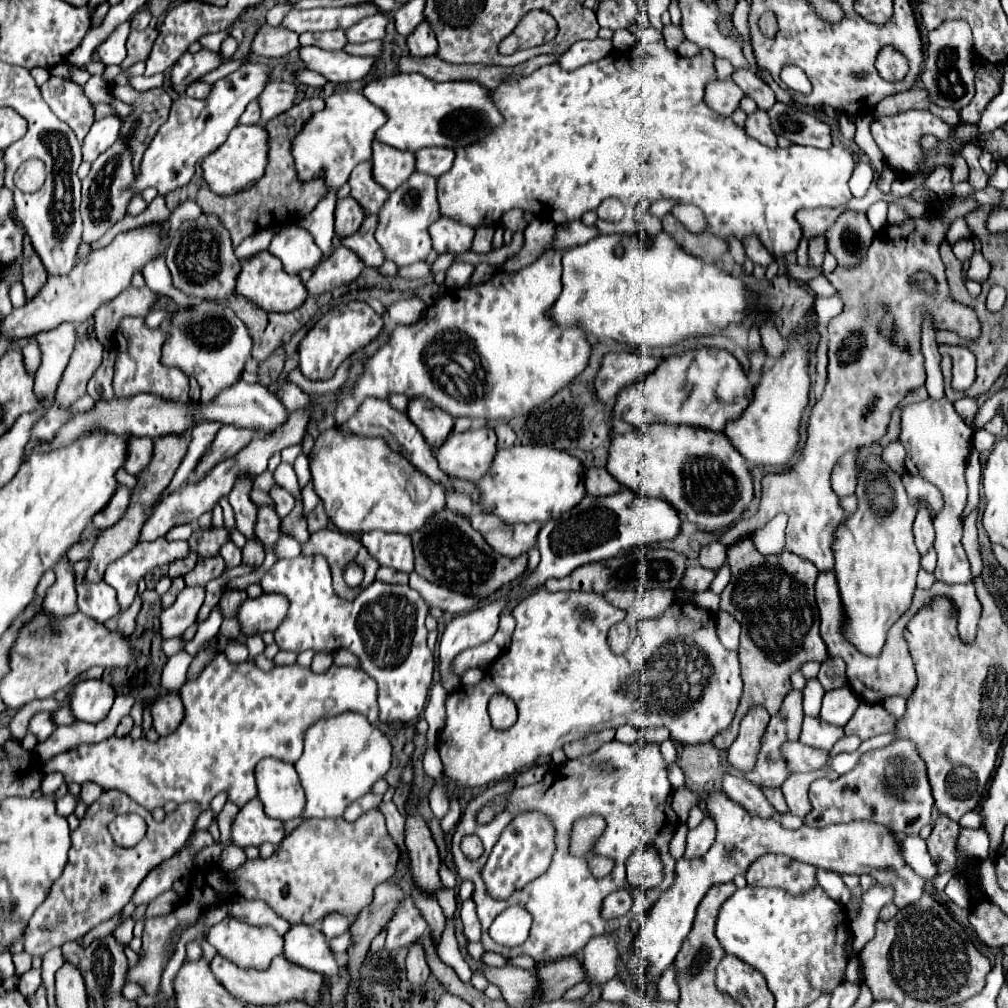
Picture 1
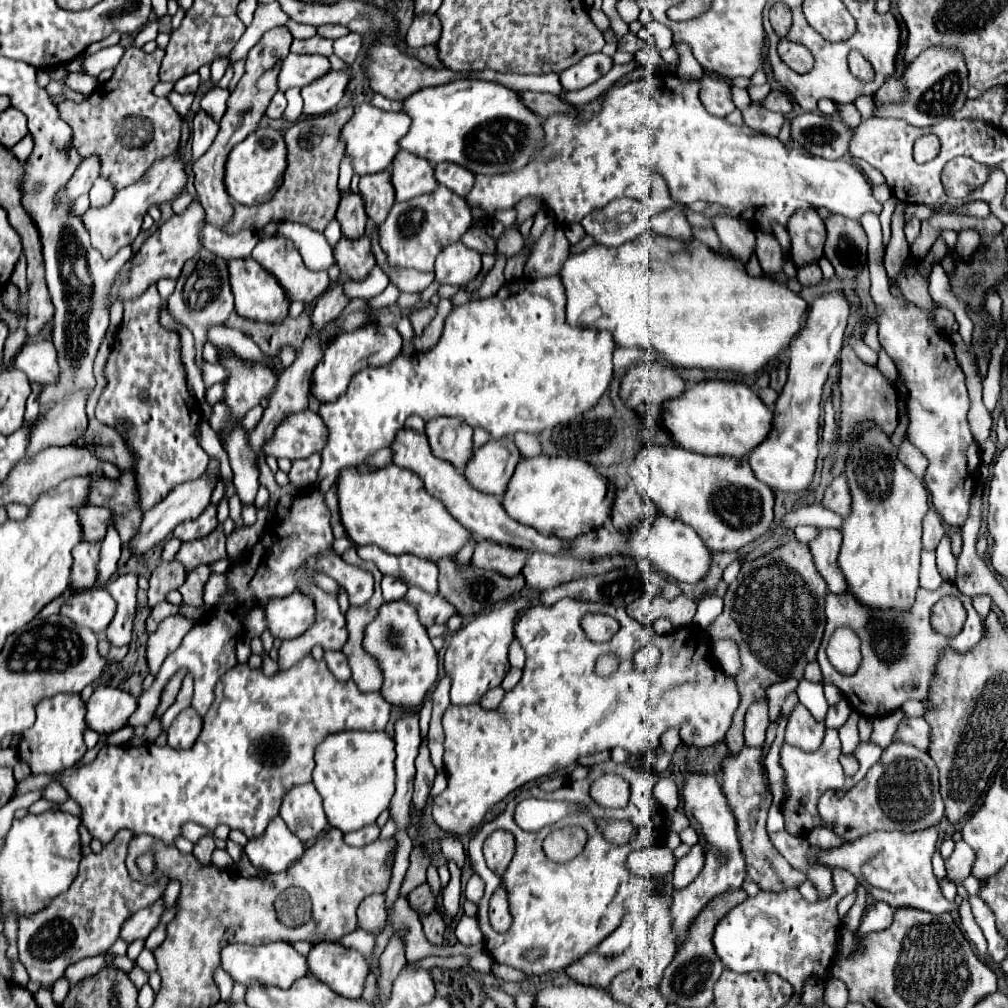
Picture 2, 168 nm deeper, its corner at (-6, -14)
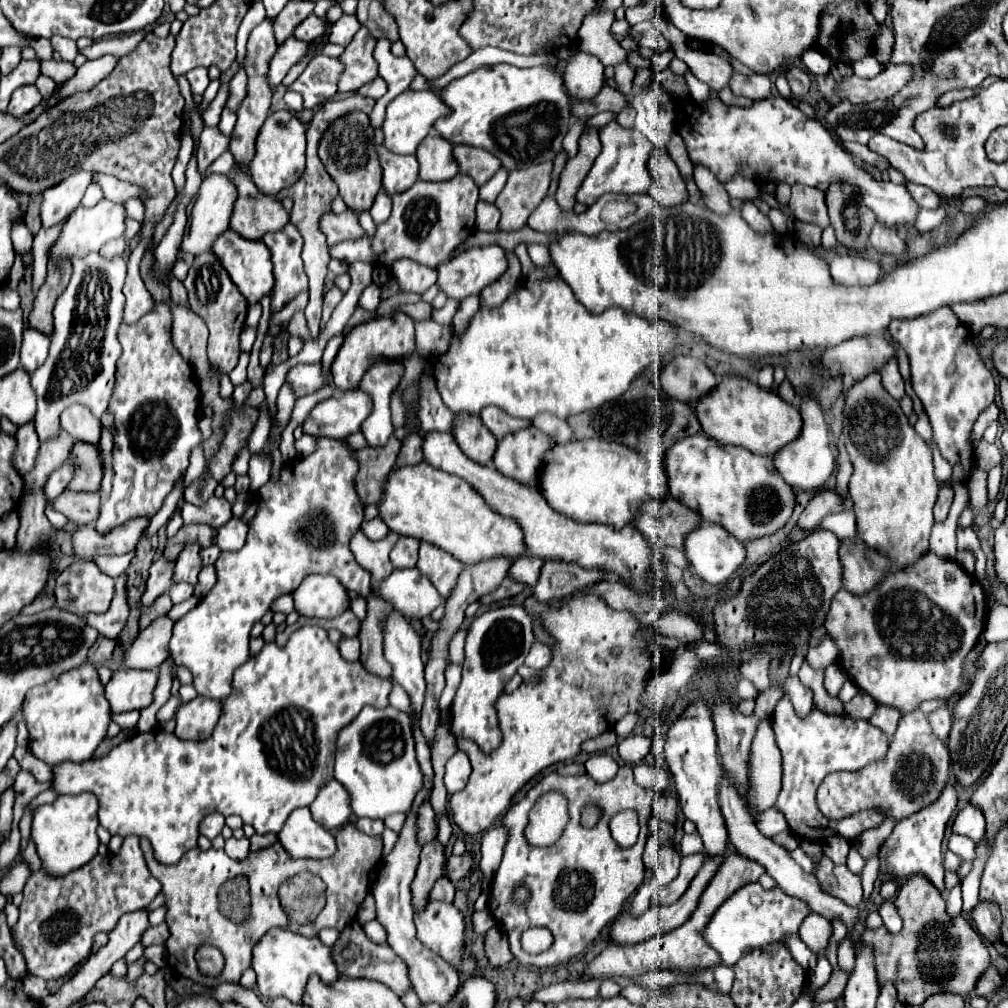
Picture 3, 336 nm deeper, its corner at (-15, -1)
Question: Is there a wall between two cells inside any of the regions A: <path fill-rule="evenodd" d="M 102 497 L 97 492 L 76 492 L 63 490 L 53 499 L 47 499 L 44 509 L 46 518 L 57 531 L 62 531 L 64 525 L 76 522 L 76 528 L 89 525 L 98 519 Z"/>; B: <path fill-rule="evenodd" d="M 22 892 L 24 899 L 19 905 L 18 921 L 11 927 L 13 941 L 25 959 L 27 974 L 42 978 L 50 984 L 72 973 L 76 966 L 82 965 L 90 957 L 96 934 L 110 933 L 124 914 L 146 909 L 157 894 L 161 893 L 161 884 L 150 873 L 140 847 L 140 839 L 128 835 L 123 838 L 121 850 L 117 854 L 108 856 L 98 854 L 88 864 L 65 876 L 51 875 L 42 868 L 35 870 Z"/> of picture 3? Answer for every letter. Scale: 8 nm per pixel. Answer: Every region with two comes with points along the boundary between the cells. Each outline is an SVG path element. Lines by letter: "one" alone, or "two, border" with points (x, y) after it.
A: two, border (47, 501), (59, 511), (70, 523)
B: one

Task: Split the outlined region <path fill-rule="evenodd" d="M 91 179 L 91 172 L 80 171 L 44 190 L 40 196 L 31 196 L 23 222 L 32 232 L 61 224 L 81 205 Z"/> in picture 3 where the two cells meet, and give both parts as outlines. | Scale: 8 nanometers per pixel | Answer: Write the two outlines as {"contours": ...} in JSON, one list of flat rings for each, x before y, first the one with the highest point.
{"contours":[[[80,171,62,180,56,186,44,190,40,203,40,221,42,228,61,224,81,205,84,191,91,184,92,173]],[[31,196,27,209,24,211,23,222,32,232,37,232,41,228,40,203,40,196]]]}

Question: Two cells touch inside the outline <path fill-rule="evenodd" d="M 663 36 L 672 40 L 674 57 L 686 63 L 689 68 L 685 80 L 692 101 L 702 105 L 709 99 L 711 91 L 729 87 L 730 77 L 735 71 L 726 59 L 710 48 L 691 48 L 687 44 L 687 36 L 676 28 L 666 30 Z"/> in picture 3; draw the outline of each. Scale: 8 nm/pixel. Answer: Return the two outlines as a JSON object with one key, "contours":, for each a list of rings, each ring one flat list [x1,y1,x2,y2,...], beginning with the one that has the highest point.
{"contours":[[[676,28,666,30,663,36,672,40,674,57,686,63,693,77,708,85,711,91,729,87,730,77,735,71,726,59,710,48,704,50,691,48,687,44,687,36,678,32]],[[690,71,686,72,685,80,689,88,690,99,696,102,696,104,702,105,706,103,710,97,711,88,693,77]]]}

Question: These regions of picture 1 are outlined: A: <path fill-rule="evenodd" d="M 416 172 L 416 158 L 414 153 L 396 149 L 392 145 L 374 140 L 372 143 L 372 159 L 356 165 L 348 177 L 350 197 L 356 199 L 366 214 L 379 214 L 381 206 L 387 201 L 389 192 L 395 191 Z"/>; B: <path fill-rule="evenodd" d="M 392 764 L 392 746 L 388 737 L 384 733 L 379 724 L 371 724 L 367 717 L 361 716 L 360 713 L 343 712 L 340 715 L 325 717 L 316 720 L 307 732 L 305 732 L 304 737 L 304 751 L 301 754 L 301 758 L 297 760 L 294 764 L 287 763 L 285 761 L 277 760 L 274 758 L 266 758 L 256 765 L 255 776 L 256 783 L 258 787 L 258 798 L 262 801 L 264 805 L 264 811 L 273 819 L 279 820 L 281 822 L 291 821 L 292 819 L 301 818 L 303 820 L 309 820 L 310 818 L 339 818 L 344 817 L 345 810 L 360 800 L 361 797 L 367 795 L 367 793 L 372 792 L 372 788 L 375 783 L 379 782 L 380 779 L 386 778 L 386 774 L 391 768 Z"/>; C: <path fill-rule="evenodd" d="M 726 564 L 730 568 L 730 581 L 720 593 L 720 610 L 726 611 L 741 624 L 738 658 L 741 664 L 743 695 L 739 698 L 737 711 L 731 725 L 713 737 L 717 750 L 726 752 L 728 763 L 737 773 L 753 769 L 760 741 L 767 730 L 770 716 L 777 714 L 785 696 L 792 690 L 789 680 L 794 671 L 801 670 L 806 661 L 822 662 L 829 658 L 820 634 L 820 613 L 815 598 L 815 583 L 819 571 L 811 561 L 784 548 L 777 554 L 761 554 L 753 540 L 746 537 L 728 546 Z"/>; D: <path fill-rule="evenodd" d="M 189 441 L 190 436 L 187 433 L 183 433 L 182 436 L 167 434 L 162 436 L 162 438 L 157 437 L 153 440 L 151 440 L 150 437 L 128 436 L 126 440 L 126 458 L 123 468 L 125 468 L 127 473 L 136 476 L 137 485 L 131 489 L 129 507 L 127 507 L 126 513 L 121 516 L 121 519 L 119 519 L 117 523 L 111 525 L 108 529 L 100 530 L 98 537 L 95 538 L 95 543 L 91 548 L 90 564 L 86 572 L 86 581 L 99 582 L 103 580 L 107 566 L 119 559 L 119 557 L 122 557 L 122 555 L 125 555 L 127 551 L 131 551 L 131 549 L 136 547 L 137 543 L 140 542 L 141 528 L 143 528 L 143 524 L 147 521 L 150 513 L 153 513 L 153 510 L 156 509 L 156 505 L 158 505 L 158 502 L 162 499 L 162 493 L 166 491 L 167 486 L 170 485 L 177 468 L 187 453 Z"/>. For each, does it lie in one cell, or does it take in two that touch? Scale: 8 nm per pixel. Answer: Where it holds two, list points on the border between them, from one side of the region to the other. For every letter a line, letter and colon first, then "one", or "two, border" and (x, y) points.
A: two, border (371, 160), (372, 176), (388, 192)
B: two, border (294, 764), (301, 788), (305, 793), (305, 805), (301, 813), (302, 816)
C: two, border (769, 716), (760, 704), (754, 704), (739, 722), (737, 734), (726, 751)
D: two, border (152, 440), (152, 452), (148, 461), (137, 475)

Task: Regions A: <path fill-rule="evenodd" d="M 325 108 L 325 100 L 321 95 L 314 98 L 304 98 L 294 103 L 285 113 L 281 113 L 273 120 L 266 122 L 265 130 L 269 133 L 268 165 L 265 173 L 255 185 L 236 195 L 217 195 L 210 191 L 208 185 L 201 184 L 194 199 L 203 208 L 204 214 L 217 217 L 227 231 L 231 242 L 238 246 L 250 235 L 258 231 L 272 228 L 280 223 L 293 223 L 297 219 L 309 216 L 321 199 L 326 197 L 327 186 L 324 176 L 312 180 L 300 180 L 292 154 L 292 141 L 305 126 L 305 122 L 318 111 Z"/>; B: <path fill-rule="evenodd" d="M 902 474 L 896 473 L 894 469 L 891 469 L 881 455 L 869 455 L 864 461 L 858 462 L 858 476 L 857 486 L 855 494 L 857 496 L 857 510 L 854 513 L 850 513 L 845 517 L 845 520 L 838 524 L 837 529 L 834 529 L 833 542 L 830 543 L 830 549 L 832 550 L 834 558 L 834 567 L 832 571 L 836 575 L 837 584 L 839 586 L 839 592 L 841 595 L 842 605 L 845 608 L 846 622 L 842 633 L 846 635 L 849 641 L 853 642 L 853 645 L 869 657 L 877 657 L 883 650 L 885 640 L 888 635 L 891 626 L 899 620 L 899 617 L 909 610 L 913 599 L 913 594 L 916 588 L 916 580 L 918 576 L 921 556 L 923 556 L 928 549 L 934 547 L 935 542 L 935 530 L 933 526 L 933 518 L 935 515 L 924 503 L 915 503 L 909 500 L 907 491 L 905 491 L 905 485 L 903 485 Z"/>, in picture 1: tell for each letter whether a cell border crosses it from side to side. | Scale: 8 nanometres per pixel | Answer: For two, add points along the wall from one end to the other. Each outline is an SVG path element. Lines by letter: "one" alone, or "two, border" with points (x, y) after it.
A: one
B: two, border (917, 503), (911, 532), (914, 545), (921, 555)

